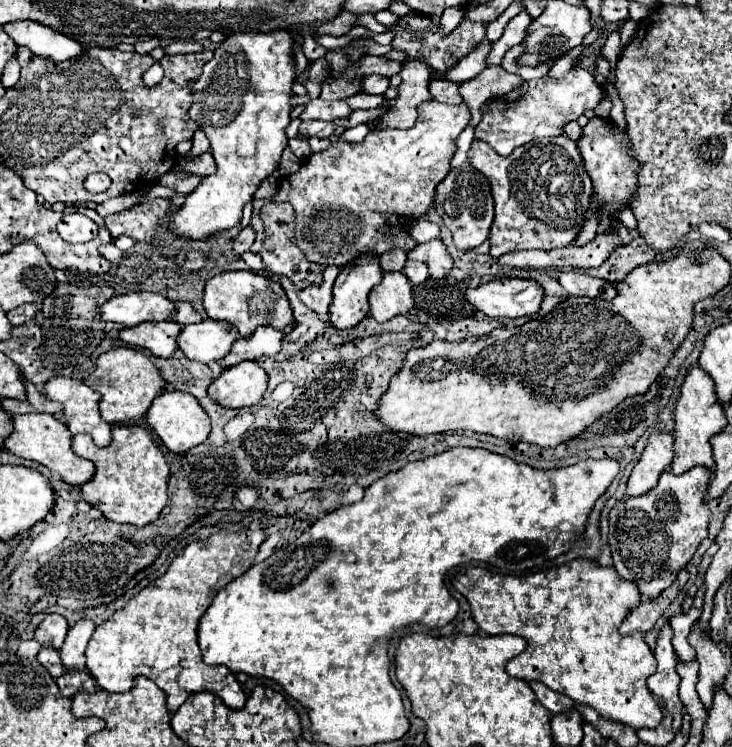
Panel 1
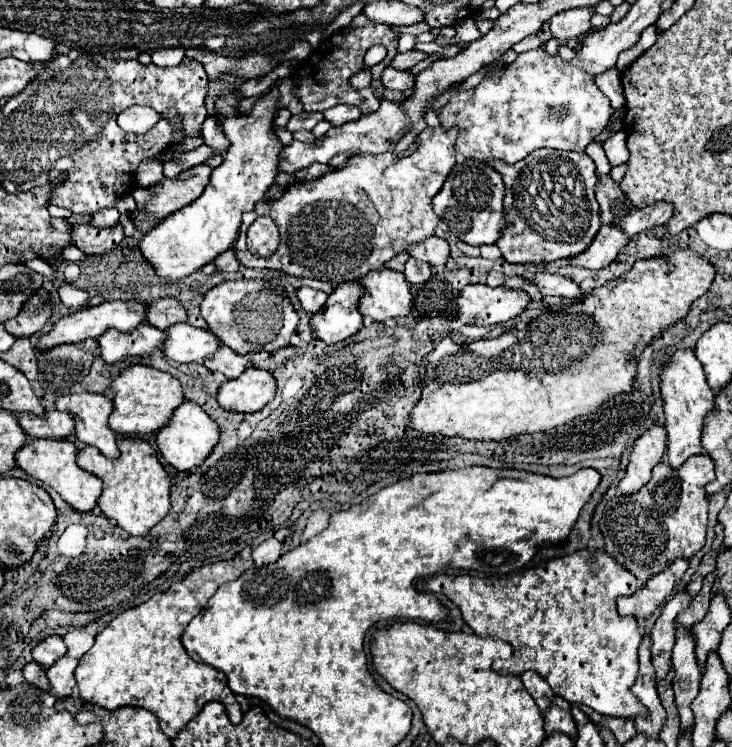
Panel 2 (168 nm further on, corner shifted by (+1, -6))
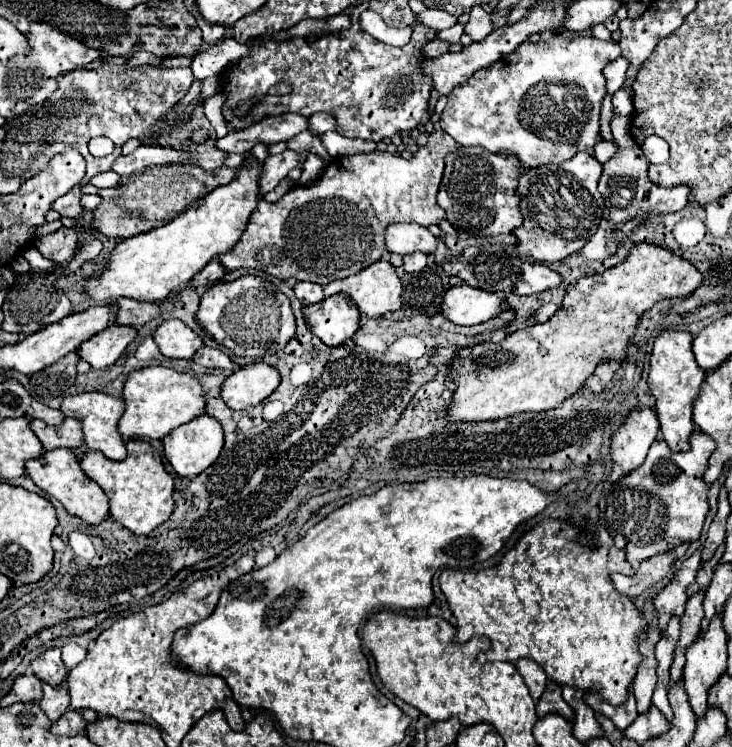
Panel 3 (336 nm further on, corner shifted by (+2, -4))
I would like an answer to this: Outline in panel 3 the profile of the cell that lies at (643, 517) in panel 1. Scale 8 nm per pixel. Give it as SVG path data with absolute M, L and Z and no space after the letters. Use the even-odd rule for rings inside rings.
M695 430L689 436L687 452L673 452L665 440L655 440L639 468L603 490L599 522L609 534L613 534L615 544L627 550L627 560L633 566L643 558L651 558L653 554L673 550L673 546L679 546L681 542L693 542L699 538L709 510L709 488L703 482L703 472L713 450L713 438L701 430Z

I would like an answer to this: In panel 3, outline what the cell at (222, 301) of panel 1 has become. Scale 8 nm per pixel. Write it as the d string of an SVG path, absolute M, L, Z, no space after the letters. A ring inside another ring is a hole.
M241 276L233 282L213 284L199 302L195 314L201 328L221 346L235 352L235 356L265 356L281 352L283 346L295 338L295 318L289 298L277 286L261 276Z

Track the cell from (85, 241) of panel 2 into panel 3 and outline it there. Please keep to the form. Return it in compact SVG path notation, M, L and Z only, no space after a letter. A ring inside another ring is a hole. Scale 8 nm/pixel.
M59 228L35 242L35 248L47 258L53 260L57 266L69 262L75 256L75 250L79 246L77 234L71 228Z

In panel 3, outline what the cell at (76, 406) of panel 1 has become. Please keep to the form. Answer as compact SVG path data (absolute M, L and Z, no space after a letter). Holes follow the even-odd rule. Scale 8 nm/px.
M85 392L85 394L77 394L77 396L67 396L65 402L61 404L61 412L65 416L81 420L85 444L89 446L89 450L99 450L109 460L123 460L127 456L125 440L121 438L121 434L117 430L117 422L123 416L123 410L125 410L123 398L115 398L115 396L109 396L103 392Z

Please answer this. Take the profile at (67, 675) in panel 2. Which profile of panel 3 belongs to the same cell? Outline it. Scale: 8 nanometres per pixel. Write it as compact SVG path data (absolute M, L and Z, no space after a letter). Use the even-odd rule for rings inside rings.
M43 684L43 700L39 702L39 708L47 714L49 722L57 722L69 708L69 694L65 686L61 686L61 690L51 690L49 684Z

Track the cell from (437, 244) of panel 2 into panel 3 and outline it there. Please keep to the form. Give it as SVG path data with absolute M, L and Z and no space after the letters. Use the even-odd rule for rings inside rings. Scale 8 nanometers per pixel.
M393 224L387 226L385 230L385 246L391 254L411 254L411 252L425 252L433 254L435 252L435 236L421 226L413 224Z

